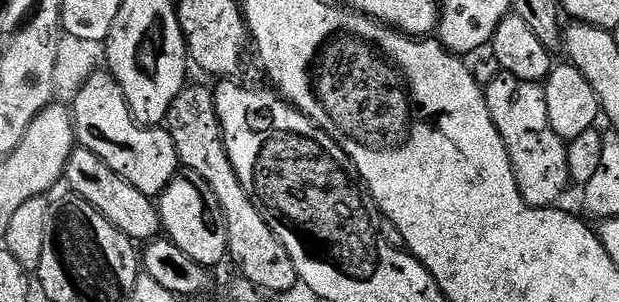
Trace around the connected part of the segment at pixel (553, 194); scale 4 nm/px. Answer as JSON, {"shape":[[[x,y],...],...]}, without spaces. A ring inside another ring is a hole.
{"shape":[[[498,72],[496,74],[497,78],[494,79],[490,85],[486,84],[484,86],[485,98],[487,99],[487,107],[491,111],[491,119],[495,123],[495,127],[499,131],[499,135],[503,139],[503,143],[507,147],[509,152],[509,158],[511,159],[511,167],[515,171],[515,179],[519,183],[519,191],[523,195],[523,199],[528,203],[528,205],[534,205],[537,209],[548,209],[550,207],[556,206],[557,201],[565,193],[565,188],[570,188],[571,182],[569,179],[569,171],[567,169],[567,145],[566,142],[562,141],[559,135],[555,135],[555,131],[551,127],[551,119],[547,119],[547,95],[545,94],[544,84],[541,83],[527,83],[523,79],[515,79],[510,73]]]}

